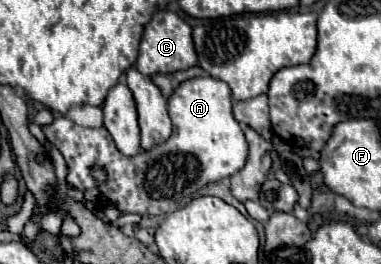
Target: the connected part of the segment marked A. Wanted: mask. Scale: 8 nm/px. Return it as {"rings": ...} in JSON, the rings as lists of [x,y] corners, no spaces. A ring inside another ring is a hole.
{"rings":[[[198,76],[184,80],[168,98],[168,112],[172,118],[172,136],[136,156],[124,156],[106,128],[84,128],[66,116],[56,116],[42,132],[62,152],[68,162],[68,182],[78,190],[98,186],[102,202],[114,204],[122,214],[168,214],[176,200],[194,194],[208,182],[238,172],[248,156],[248,142],[240,124],[232,114],[232,94],[226,82],[212,76]],[[100,164],[108,172],[108,182],[98,184],[90,176],[90,166]]]}

